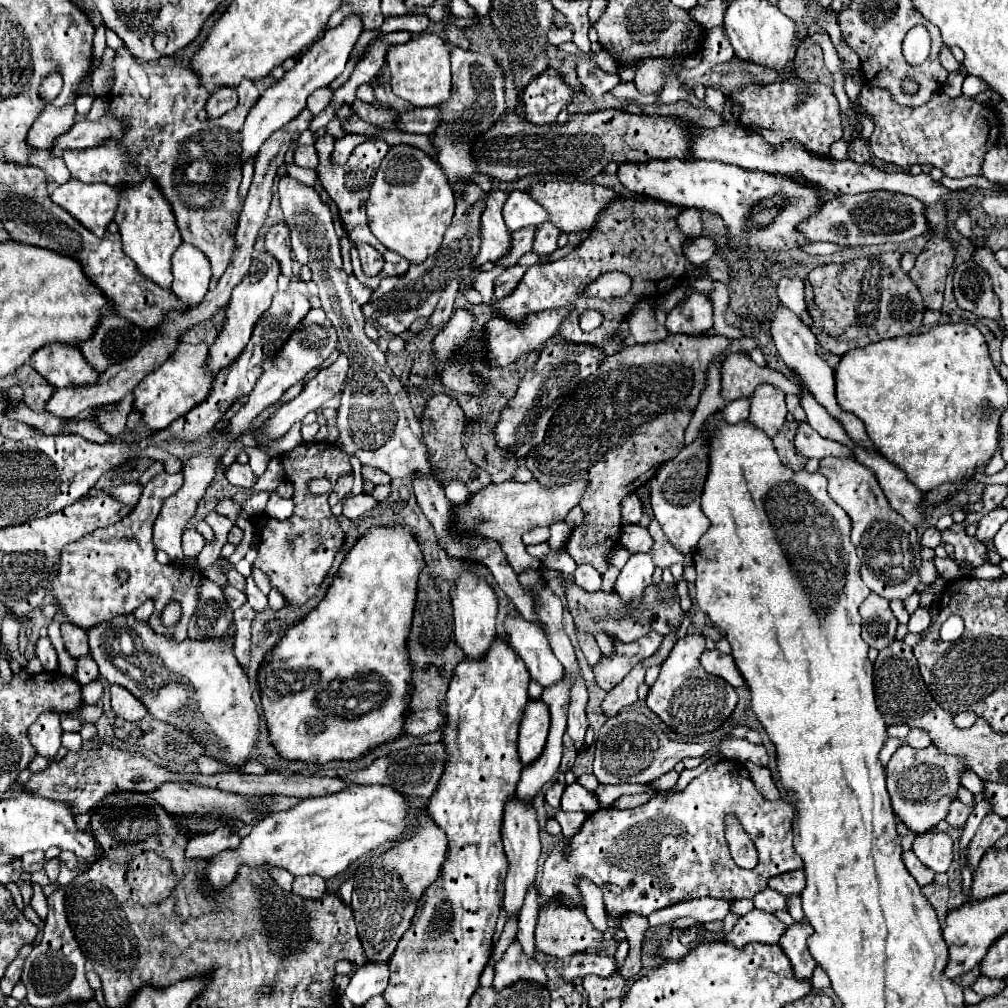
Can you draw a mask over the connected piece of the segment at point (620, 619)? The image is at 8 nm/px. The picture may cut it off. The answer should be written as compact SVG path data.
M564 575L558 577L566 589L566 607L574 619L574 625L578 631L588 633L592 637L596 637L598 633L604 633L608 637L614 637L622 643L630 643L640 639L642 635L646 635L648 631L656 631L660 635L670 633L672 629L680 627L682 619L684 619L684 611L680 609L680 599L676 593L676 585L650 585L646 587L644 595L638 597L638 601L630 601L628 605L618 597L616 591L594 591L588 593L584 589L580 589L574 581L568 581Z

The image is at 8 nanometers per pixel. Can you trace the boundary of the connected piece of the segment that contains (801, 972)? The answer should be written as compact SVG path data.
M800 921L792 927L788 927L786 933L782 935L782 949L792 963L794 977L798 977L800 981L810 981L812 973L816 969L816 961L812 959L808 947L806 947L808 935L812 935L812 925L808 921Z

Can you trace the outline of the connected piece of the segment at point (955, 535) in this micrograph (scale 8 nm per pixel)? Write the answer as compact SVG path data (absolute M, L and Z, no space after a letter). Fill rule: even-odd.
M954 523L950 529L942 531L942 543L948 543L954 547L954 561L958 565L977 567L990 563L988 561L988 549L972 535L966 533L962 523Z

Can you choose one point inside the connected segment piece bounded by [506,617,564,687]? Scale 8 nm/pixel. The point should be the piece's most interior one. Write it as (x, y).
(529, 642)

